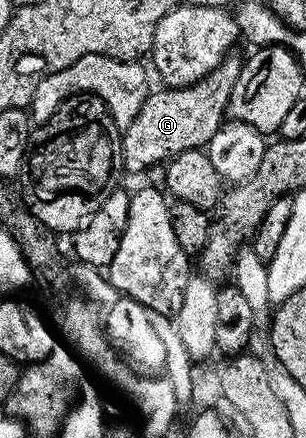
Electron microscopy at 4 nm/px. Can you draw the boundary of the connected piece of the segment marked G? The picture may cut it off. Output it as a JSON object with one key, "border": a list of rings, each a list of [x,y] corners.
{"border":[[[229,55],[212,73],[208,73],[200,81],[188,85],[185,89],[161,88],[161,93],[149,92],[134,123],[123,130],[122,140],[118,146],[118,157],[122,169],[128,173],[143,174],[152,165],[173,161],[184,151],[204,149],[214,139],[226,121],[228,100],[234,91],[234,83],[238,83],[241,62]]]}

